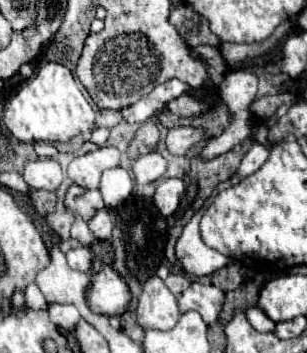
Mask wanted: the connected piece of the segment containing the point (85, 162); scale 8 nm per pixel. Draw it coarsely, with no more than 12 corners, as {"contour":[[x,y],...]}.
{"contour":[[115,147],[75,157],[67,175],[79,187],[99,189],[101,173],[119,165]]}

